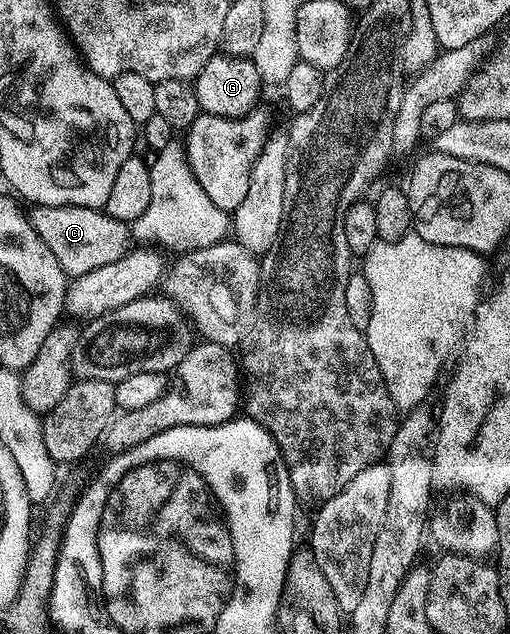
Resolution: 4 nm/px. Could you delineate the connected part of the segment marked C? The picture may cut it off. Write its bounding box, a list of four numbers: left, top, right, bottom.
[28,204,132,277]

